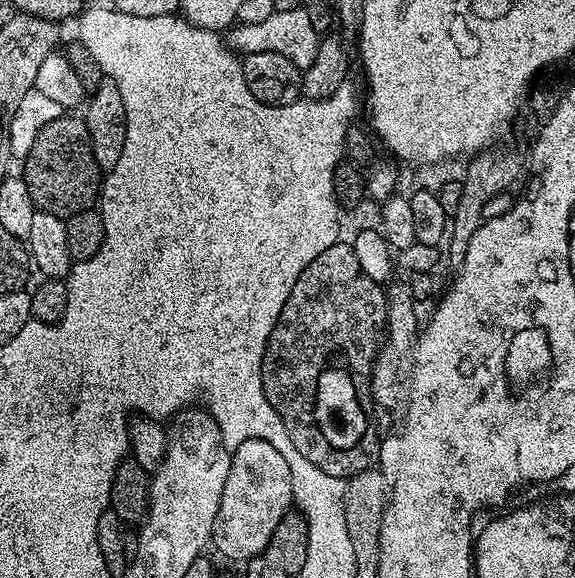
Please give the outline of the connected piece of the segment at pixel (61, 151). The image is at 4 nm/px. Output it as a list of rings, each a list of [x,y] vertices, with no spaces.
[[[76,114],[59,116],[38,134],[30,154],[23,157],[22,177],[37,211],[67,220],[76,213],[89,211],[99,197],[102,170],[94,158],[88,123]]]

